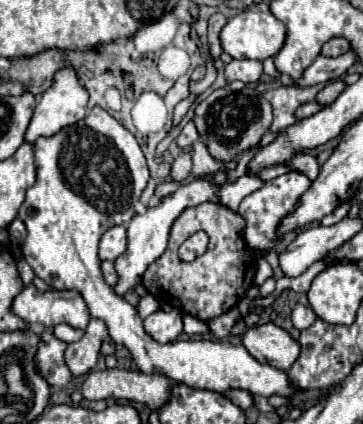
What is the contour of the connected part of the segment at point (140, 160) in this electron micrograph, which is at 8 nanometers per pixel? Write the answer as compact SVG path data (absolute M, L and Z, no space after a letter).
M94 107L82 121L76 125L64 127L52 137L38 137L34 143L34 165L36 165L36 183L26 191L26 199L18 211L18 217L24 221L28 235L22 243L22 257L32 267L32 271L52 289L76 289L84 297L90 315L104 319L108 325L110 337L128 347L136 367L150 375L166 375L176 383L184 383L194 389L208 389L224 393L228 389L246 389L254 395L270 397L280 395L292 399L294 393L300 389L290 381L288 371L276 369L268 363L258 363L242 345L232 345L228 341L172 341L172 343L158 343L154 341L142 327L142 319L138 311L118 297L112 287L104 281L100 273L100 257L98 257L98 241L114 225L128 223L134 217L134 203L140 199L150 173L146 167L146 159L140 151L138 141L134 135L124 129L108 111L102 107Z

